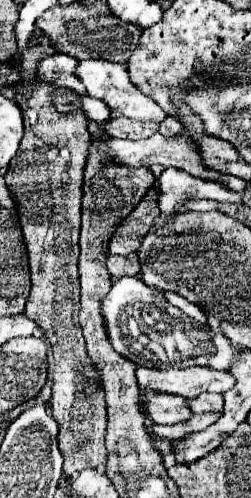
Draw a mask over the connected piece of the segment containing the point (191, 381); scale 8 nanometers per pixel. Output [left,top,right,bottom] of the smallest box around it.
[137,366,235,398]

